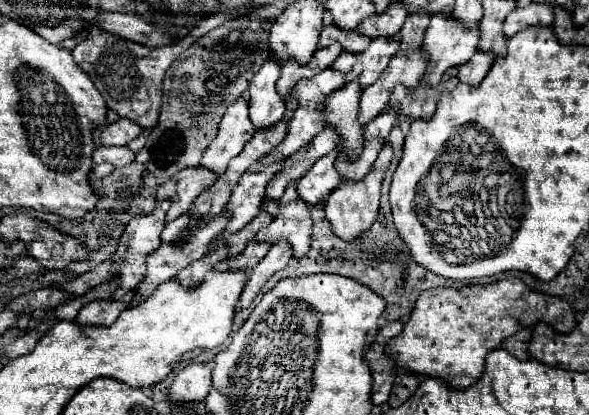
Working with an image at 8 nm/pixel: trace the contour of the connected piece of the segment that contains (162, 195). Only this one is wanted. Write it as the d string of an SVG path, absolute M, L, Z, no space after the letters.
M184 169L180 173L176 173L176 177L172 177L172 181L164 183L158 187L156 191L156 201L164 201L168 199L170 201L170 209L166 213L166 225L170 221L174 221L176 217L184 215L190 205L194 203L194 199L204 191L208 189L210 185L214 183L214 177L212 173L208 173L208 169Z

